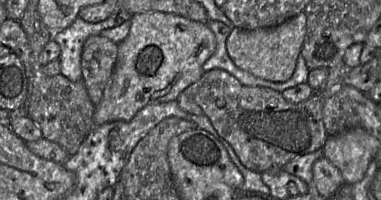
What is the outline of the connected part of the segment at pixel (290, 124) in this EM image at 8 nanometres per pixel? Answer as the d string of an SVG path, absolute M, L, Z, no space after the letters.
M344 63L328 68L323 88L314 92L308 100L294 104L286 101L276 90L244 85L227 71L217 68L204 72L198 81L181 92L176 101L185 112L207 116L218 134L233 147L242 164L252 171L264 173L271 167L284 167L300 156L323 148L328 137L323 124L323 104L328 97L344 85L346 72L347 68Z

